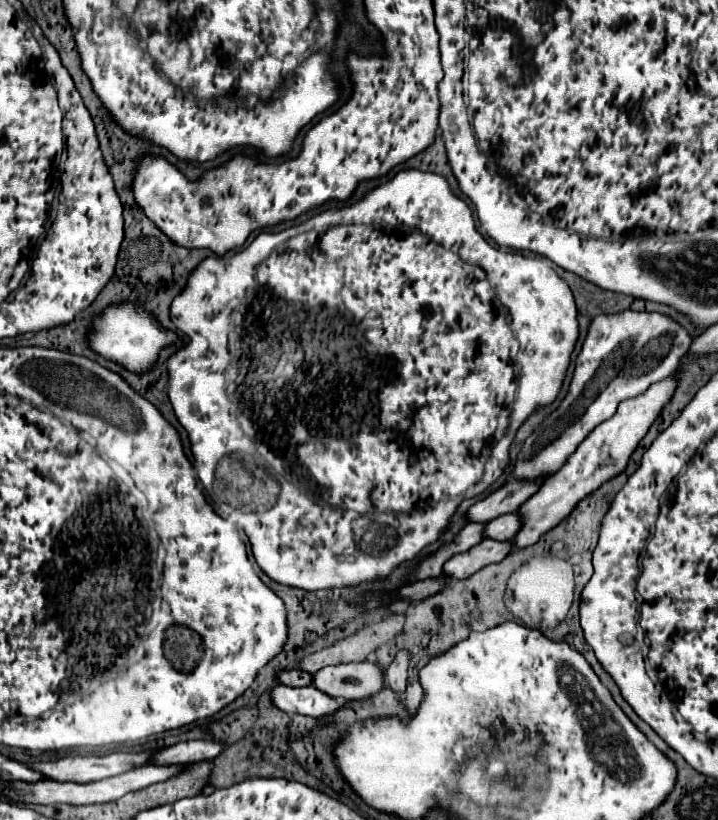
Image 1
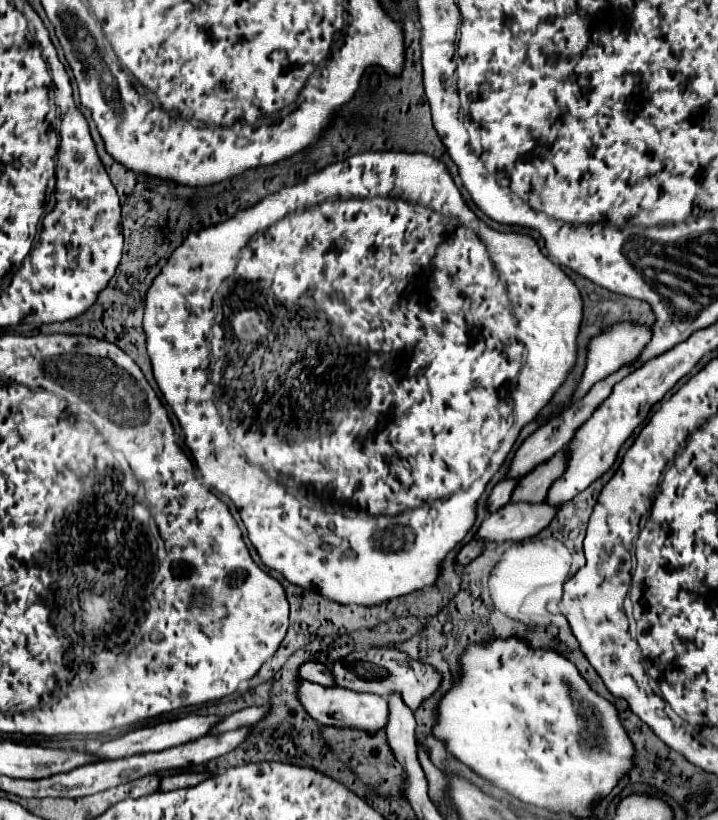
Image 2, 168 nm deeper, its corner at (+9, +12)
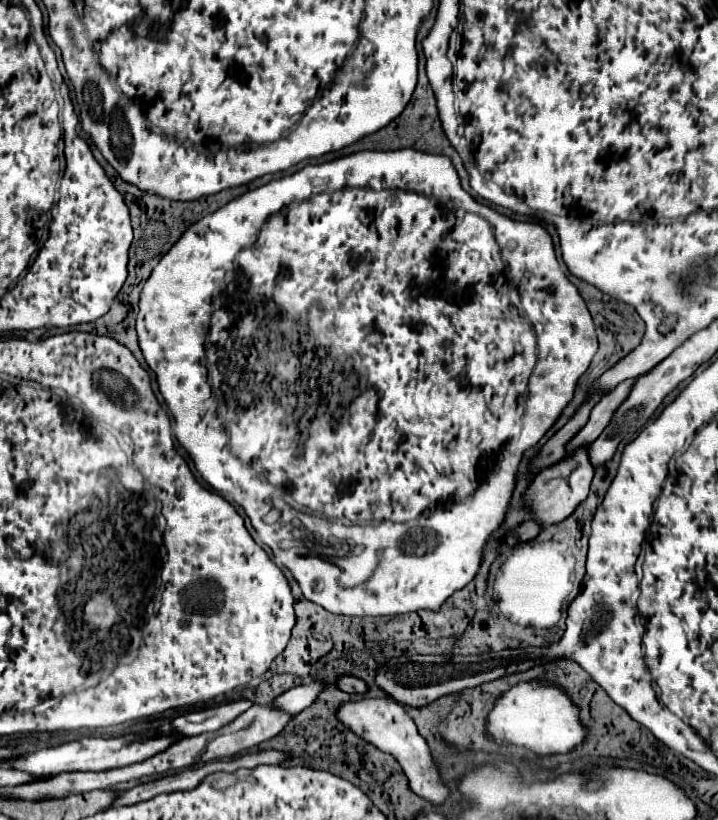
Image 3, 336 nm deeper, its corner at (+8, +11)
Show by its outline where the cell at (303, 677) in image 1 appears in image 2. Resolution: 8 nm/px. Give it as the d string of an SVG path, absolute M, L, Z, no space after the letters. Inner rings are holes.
M316 661L304 663L304 667L300 667L300 677L306 679L306 681L312 681L312 683L320 683L324 687L336 685L330 667L324 665L324 663L316 663Z

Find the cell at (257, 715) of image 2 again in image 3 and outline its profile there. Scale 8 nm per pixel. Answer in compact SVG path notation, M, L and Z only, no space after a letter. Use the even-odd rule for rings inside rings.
M309 682L309 684L303 684L303 686L295 686L283 694L279 694L271 706L273 708L285 708L285 712L301 712L305 710L307 706L311 706L311 702L317 698L317 694L321 692L321 684L319 682Z

